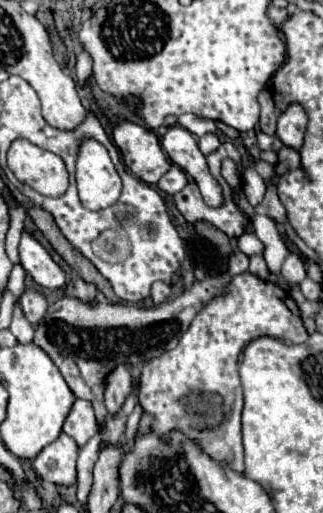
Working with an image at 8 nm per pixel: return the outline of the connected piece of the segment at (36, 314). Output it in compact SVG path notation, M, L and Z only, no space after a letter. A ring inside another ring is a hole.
M27 288L19 300L21 308L23 308L23 314L25 318L35 326L43 316L45 316L45 310L47 310L47 298L45 294L41 294L39 290L35 288Z

